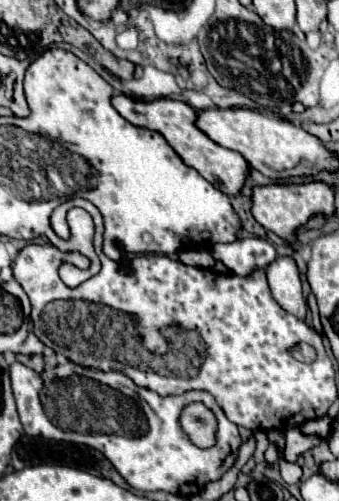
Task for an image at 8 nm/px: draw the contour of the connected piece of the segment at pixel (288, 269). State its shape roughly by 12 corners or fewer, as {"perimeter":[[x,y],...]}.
{"perimeter":[[276,258],[266,268],[274,300],[304,320],[306,300],[296,260]]}

